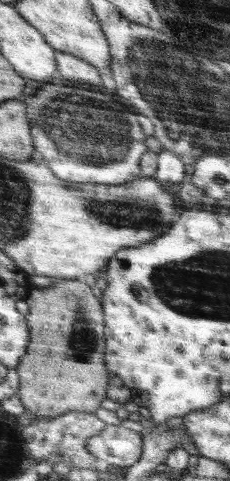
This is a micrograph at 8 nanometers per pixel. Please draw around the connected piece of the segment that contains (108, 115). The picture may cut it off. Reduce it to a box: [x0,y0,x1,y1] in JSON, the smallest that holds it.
[25,87,148,185]

